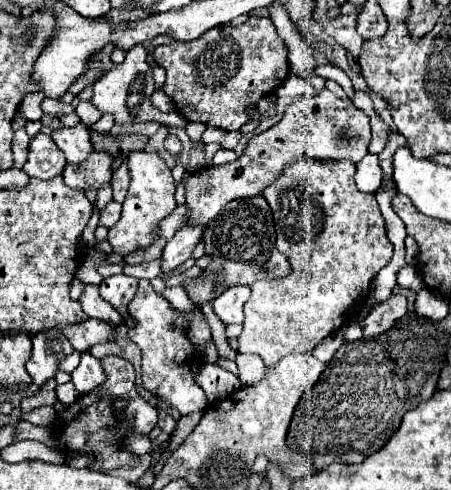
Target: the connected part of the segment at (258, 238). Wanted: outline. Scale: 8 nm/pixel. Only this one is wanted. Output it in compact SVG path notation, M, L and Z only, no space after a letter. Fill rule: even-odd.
M263 196L229 202L229 206L225 206L225 210L221 210L221 214L217 214L217 218L213 218L213 222L207 224L205 240L207 240L207 254L213 256L213 262L205 270L205 278L183 282L189 298L195 304L205 304L213 296L215 282L211 280L211 274L215 272L219 274L219 282L225 286L233 284L251 286L261 278L285 276L289 272L287 258L275 248L273 216Z

